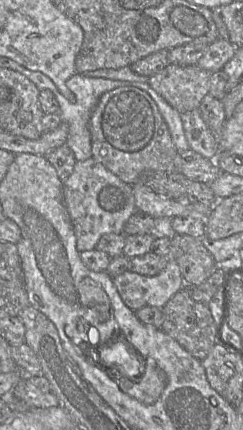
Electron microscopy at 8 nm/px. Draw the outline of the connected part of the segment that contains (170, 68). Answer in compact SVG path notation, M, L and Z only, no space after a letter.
M168 64L161 72L151 76L148 84L180 114L199 108L203 98L209 94L209 79L212 73L197 65L178 66Z

